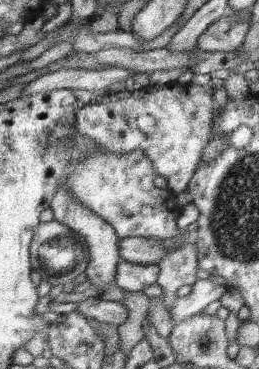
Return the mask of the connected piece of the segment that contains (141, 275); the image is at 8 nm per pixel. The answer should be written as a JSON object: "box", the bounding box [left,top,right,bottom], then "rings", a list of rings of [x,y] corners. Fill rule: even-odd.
{"box":[115,259,159,291],"rings":[[[123,259],[117,265],[115,282],[127,291],[142,291],[143,287],[153,285],[159,275],[157,264],[141,265]]]}

